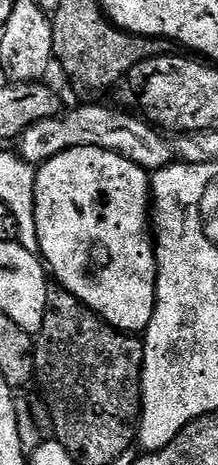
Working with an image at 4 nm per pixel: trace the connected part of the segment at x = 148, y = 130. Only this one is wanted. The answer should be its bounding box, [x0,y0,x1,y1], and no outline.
[18,105,173,171]

